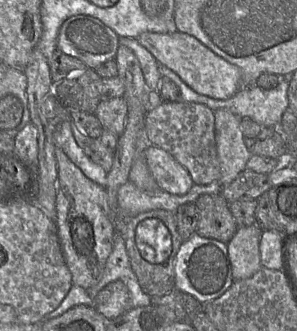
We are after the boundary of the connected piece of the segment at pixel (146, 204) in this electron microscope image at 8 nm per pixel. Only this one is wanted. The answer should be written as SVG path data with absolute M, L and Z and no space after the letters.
M128 180L118 190L118 206L123 215L129 216L156 209L176 212L180 205L195 203L202 194L219 194L221 192L222 185L219 181L207 185L194 184L188 193L176 195L162 189L153 192L142 191Z

